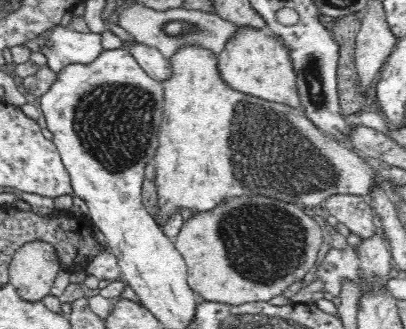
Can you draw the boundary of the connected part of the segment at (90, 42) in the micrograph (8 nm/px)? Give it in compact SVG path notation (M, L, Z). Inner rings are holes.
M67 22L36 35L32 41L46 57L47 66L56 74L70 63L94 61L103 50L100 34L76 31Z

